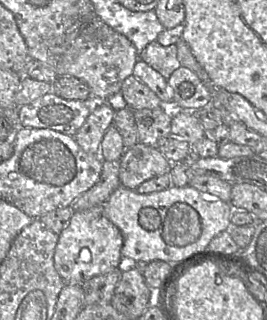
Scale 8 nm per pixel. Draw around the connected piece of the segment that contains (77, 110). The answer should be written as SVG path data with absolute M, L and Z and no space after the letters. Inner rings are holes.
M48 93L37 98L36 100L32 101L29 104L20 106L18 108L18 115L19 115L20 123L25 127L52 129L66 135L74 136L76 132L81 128L81 126L84 124L86 118L90 114L93 104L97 104L97 103L65 99L54 93Z

